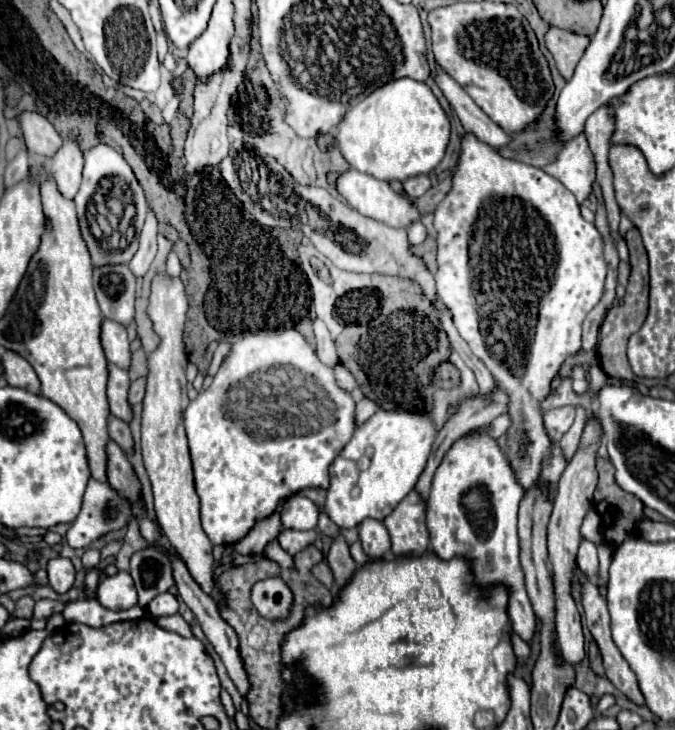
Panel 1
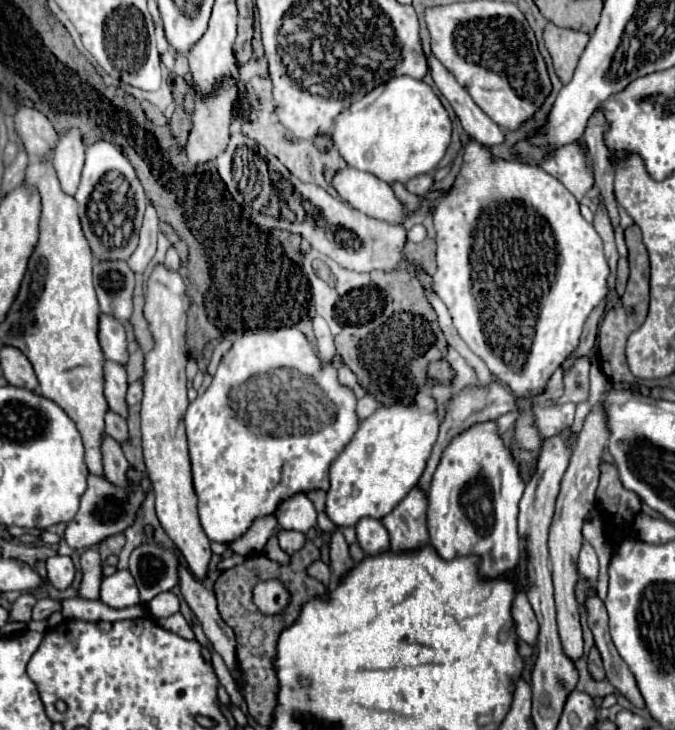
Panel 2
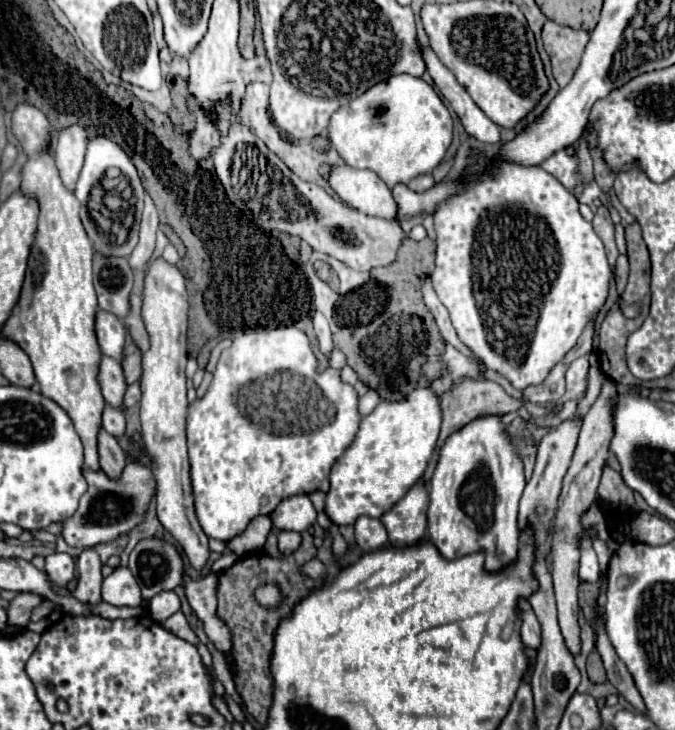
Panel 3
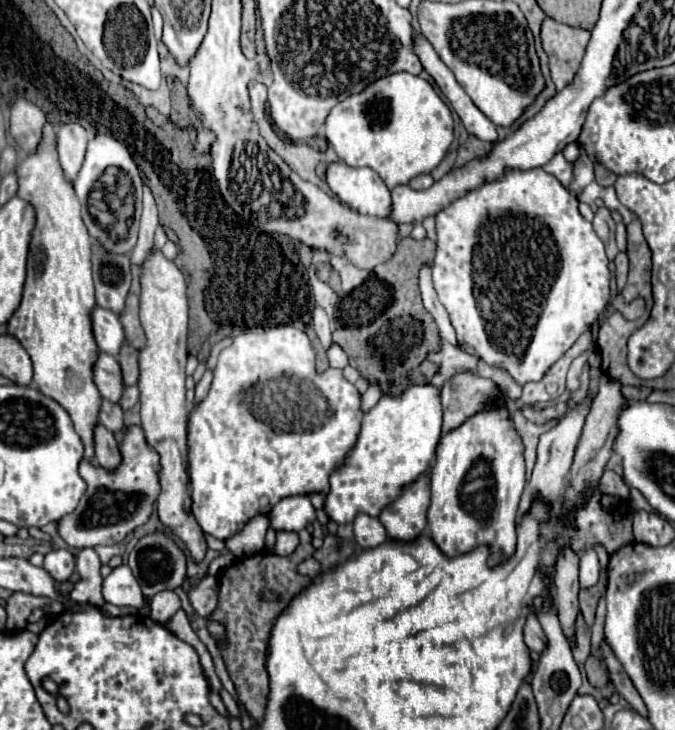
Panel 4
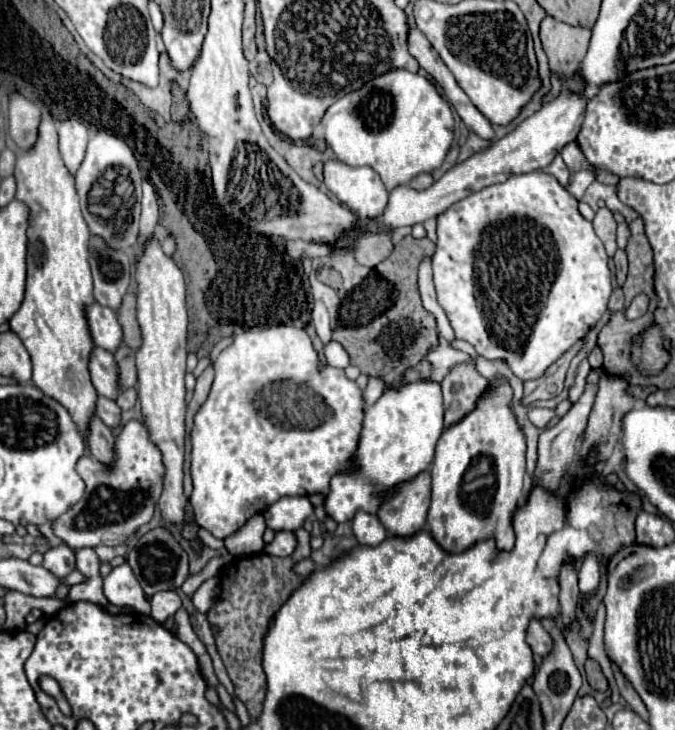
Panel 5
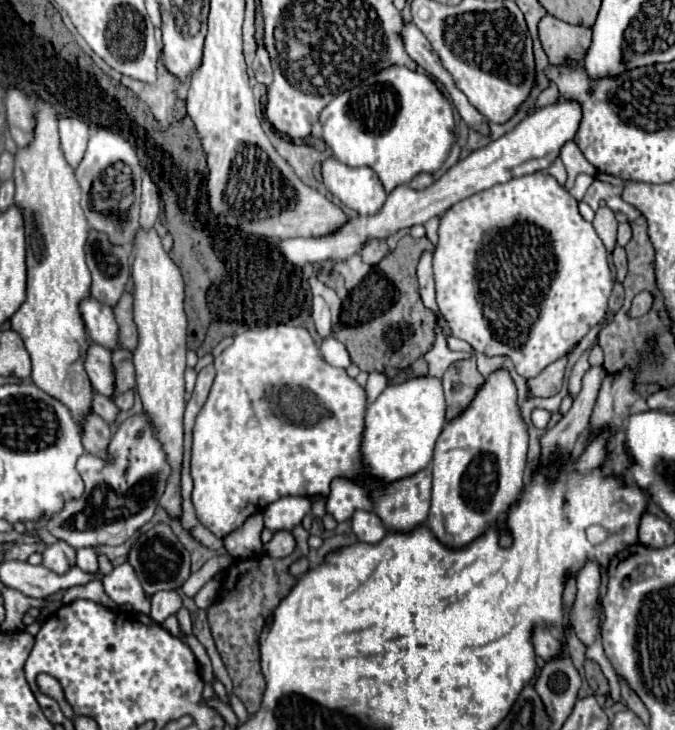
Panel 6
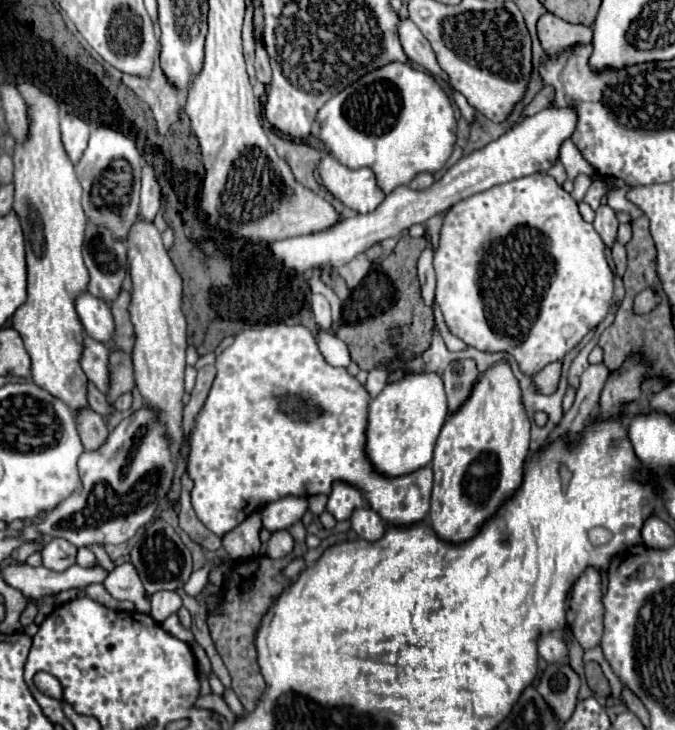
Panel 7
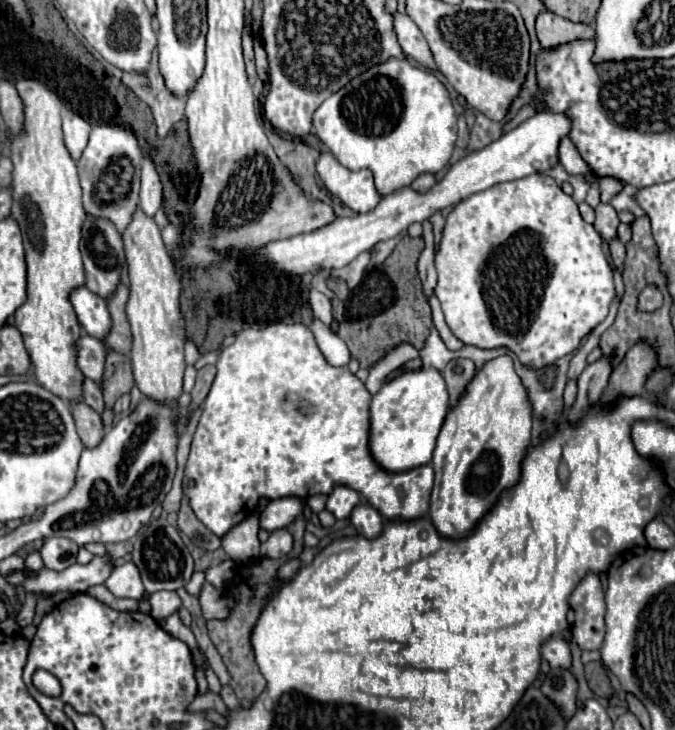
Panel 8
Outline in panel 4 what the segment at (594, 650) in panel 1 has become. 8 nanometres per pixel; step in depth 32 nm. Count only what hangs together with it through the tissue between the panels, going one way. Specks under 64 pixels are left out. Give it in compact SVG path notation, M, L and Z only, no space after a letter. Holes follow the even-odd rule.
M588 656L588 660L586 660L586 674L588 674L588 680L590 680L592 686L600 688L600 686L606 686L606 682L608 682L606 670L604 670L600 658L596 658L596 656Z

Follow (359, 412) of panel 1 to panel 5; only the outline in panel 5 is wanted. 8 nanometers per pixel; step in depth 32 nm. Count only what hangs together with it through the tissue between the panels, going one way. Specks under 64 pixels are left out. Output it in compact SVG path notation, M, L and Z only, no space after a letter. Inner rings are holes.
M370 378L368 386L364 390L364 408L372 406L382 396L382 392L384 392L384 384L380 384L380 380L376 380L376 378Z

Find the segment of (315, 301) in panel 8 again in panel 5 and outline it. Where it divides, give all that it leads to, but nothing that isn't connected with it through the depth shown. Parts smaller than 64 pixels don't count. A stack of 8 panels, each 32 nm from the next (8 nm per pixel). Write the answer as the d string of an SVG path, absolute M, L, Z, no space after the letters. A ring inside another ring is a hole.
M316 302L316 304L314 304L312 320L314 320L316 334L320 336L322 344L328 344L328 342L332 340L332 330L330 330L330 318L328 318L328 312L326 312L326 308L324 308L322 302Z

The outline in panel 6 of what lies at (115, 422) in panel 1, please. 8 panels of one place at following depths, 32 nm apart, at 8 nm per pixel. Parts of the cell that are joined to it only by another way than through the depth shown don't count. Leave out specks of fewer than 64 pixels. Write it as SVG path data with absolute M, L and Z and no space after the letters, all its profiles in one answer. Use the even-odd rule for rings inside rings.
M94 392L92 412L94 412L94 414L98 414L104 422L112 424L112 422L116 422L116 418L118 418L118 412L120 412L120 410L118 410L118 406L114 404L114 400L110 400L110 398L100 396L98 392Z

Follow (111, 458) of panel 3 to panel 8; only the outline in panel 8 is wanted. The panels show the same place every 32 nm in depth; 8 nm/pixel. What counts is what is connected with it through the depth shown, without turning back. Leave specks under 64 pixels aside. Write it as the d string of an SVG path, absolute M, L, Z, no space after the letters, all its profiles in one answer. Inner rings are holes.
M84 402L72 404L72 414L74 414L78 436L80 436L82 444L86 448L96 448L106 436L102 416L98 412L92 412L92 408L88 408L88 404L84 404Z

